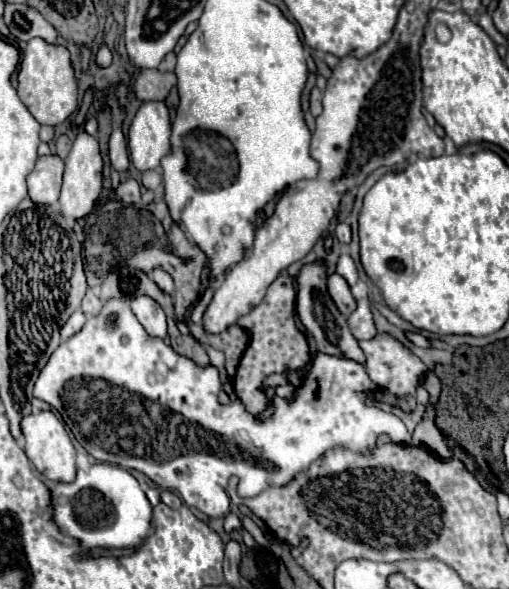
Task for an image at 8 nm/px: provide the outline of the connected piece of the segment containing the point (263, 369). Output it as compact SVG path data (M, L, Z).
M282 273L270 287L264 297L264 301L254 307L252 313L240 317L238 325L250 333L250 343L240 359L236 377L234 377L234 391L246 411L252 415L260 415L268 409L268 397L264 387L264 379L272 373L294 373L298 369L304 369L312 363L312 351L308 345L308 339L304 333L296 327L294 321L296 315L296 289L294 281L288 273Z

